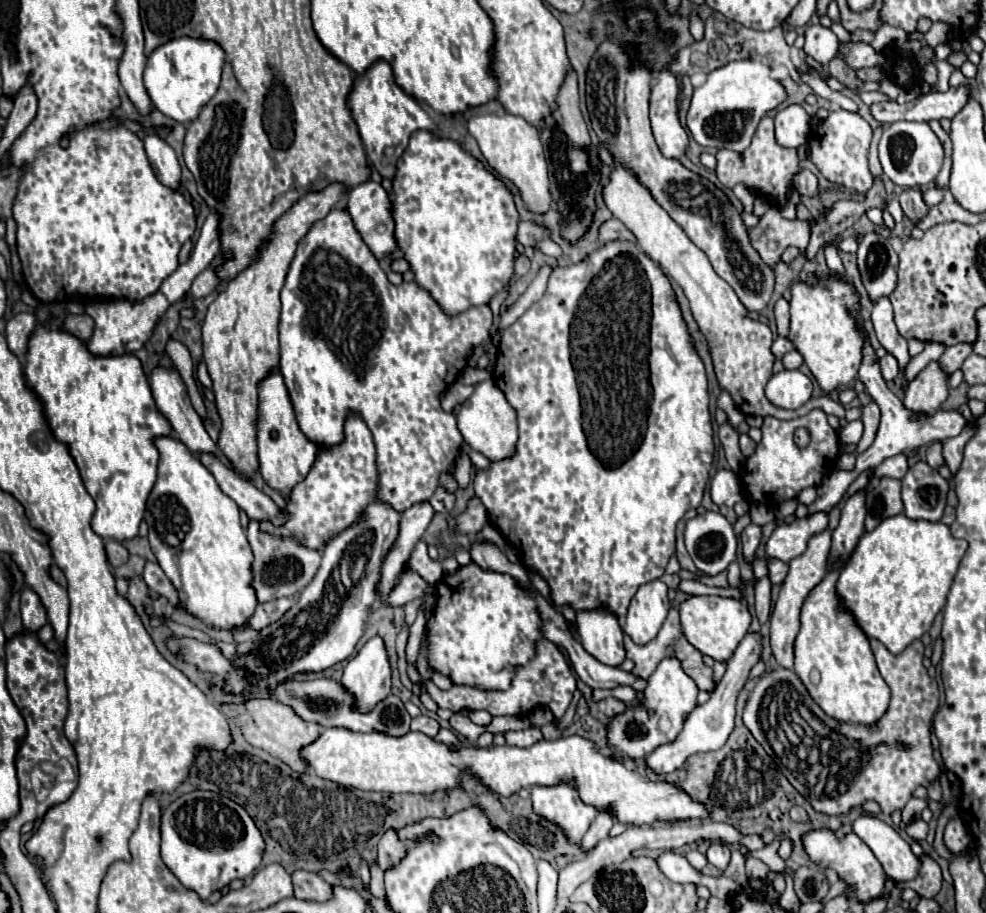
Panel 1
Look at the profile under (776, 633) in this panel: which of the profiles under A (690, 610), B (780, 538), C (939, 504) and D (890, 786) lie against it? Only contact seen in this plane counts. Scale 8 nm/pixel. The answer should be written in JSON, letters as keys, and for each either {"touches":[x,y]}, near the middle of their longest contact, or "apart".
{"A":"apart","B":{"touches":[807,544]},"C":"apart","D":{"touches":[785,667]}}

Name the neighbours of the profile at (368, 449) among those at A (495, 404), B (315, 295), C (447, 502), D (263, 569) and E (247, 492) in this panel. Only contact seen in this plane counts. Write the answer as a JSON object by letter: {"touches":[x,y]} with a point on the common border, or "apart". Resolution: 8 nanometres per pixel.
{"A":"apart","B":{"touches":[373,441]},"C":"apart","D":{"touches":[286,537]},"E":{"touches":[272,521]}}

